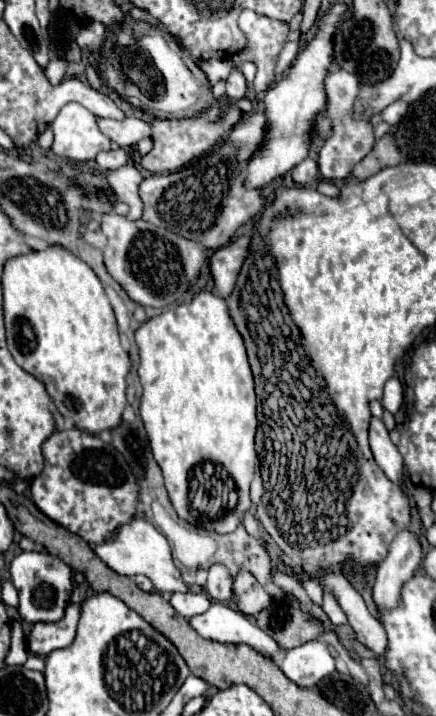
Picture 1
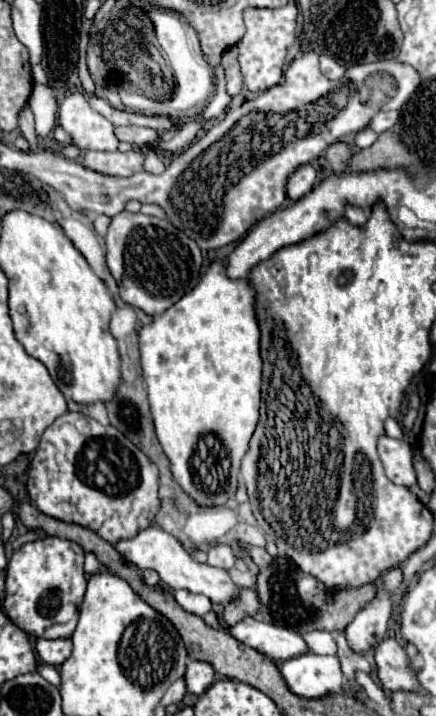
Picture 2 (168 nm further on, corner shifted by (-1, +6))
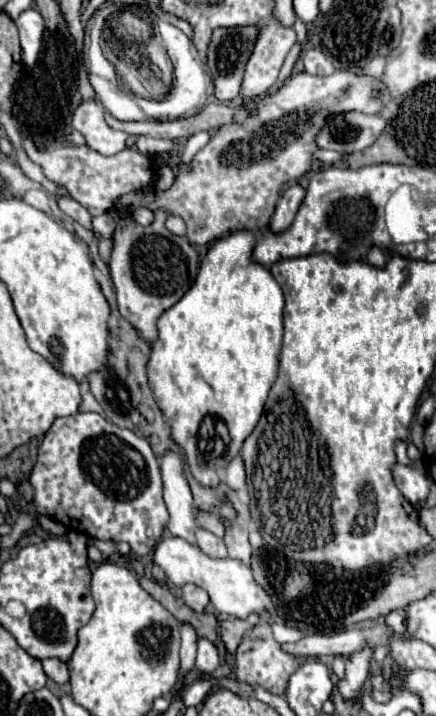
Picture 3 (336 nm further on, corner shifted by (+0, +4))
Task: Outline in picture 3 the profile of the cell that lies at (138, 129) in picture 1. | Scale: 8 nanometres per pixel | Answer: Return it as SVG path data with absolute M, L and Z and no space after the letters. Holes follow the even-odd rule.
M137 136L135 146L143 154L161 154L161 152L169 152L173 148L173 142L171 140L157 140L151 136Z

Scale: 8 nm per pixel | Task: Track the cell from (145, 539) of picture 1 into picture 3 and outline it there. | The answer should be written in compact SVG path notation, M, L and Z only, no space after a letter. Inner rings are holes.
M175 536L161 538L153 548L153 564L163 568L167 580L171 580L175 586L195 584L195 586L203 588L209 594L213 608L221 614L245 618L251 612L261 614L263 610L275 608L269 594L253 580L249 566L245 566L241 560L209 558L197 546L191 546L187 540L181 540L181 538L175 538Z

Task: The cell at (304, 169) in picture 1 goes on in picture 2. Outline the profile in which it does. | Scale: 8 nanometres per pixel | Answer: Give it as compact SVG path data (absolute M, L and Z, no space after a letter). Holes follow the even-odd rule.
M306 164L306 166L300 166L290 178L288 178L288 198L290 200L300 200L304 194L308 194L312 188L314 188L314 182L316 182L316 170Z

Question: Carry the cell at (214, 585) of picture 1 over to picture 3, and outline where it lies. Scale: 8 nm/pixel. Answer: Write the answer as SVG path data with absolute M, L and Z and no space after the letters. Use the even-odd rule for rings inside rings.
M197 528L197 546L211 558L227 558L225 542L205 528Z

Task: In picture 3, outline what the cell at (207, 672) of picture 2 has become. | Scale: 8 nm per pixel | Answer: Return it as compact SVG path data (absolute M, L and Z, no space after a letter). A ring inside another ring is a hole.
M201 638L199 650L197 650L197 660L195 660L195 670L199 674L211 674L217 666L219 666L219 654L217 654L215 644Z

